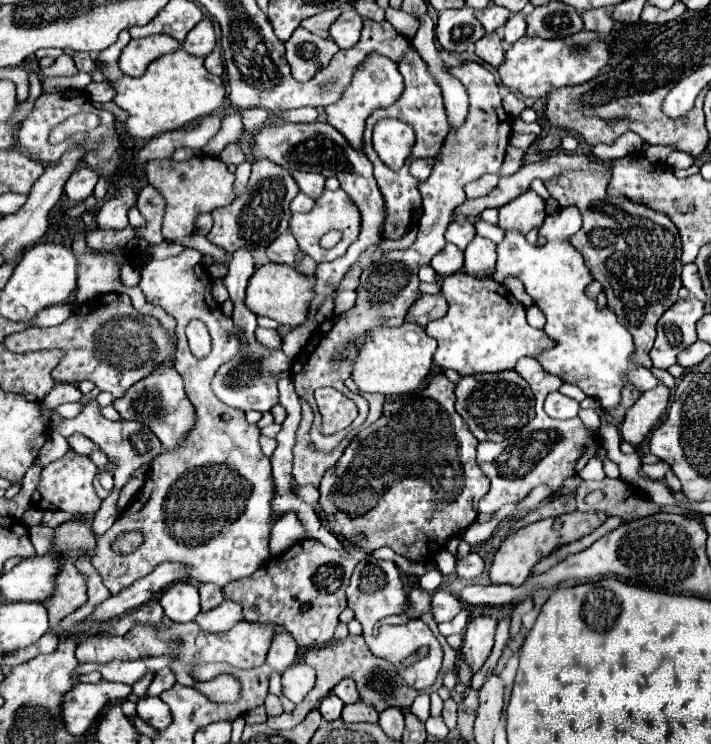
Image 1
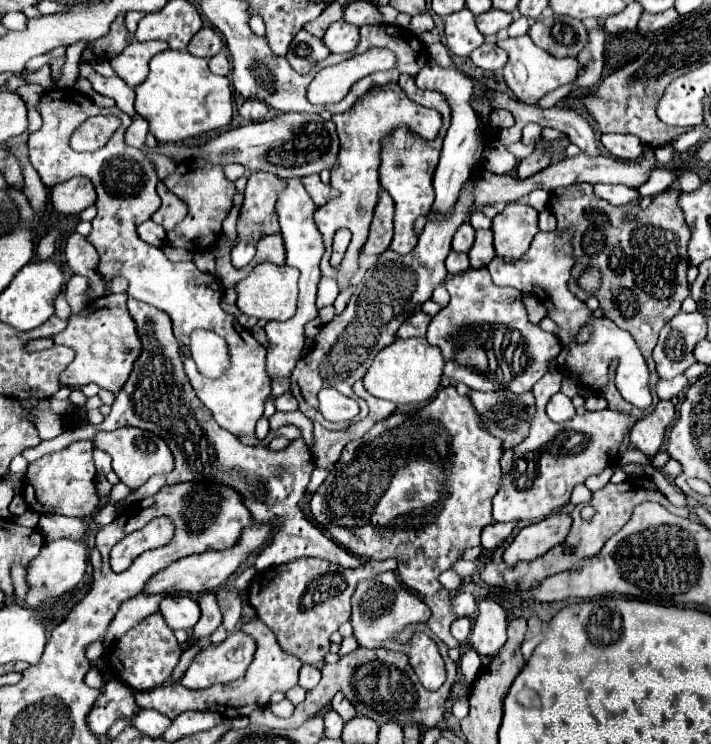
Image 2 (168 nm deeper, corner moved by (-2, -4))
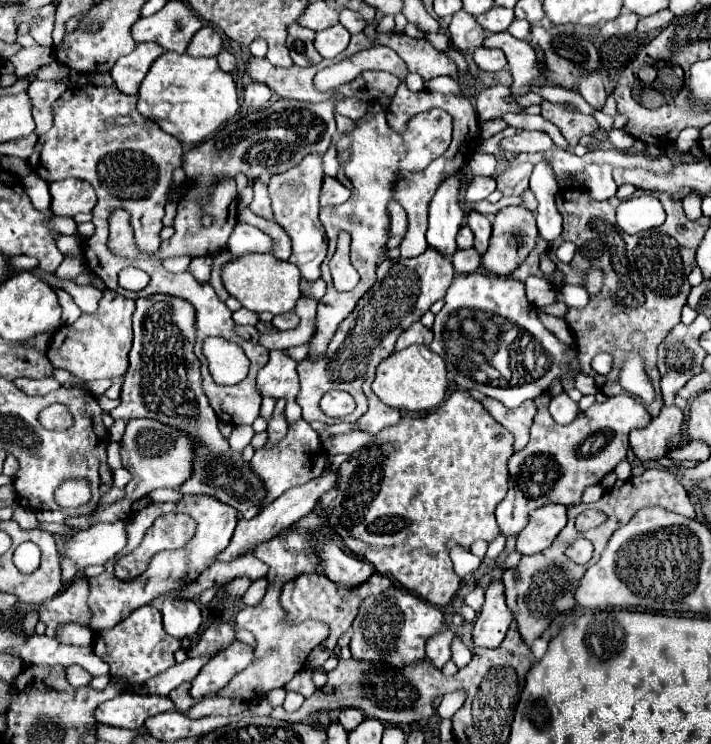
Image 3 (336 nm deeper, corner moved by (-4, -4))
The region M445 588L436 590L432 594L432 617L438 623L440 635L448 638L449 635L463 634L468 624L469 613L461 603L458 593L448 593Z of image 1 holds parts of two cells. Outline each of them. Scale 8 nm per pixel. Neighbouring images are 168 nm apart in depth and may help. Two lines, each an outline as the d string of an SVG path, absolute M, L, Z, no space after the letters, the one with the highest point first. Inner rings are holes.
M442 588L432 594L432 611L430 613L438 624L451 621L453 617L460 613L460 610L465 609L458 593L454 592L454 595L452 595L452 593L444 590L445 588Z
M465 609L460 610L460 613L453 617L451 621L438 624L440 635L448 638L449 635L463 634L468 624L468 619L469 613Z

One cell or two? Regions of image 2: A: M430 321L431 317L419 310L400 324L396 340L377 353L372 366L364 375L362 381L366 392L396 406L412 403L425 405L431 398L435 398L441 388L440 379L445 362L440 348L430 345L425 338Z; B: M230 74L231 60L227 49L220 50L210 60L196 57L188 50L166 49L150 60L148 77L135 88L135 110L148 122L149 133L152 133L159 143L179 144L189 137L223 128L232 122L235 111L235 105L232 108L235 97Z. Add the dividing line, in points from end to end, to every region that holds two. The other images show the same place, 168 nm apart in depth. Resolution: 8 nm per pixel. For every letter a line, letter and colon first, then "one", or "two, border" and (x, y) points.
A: two, border (396, 338), (410, 337), (424, 338)
B: two, border (208, 60), (207, 65), (212, 72), (229, 76)

